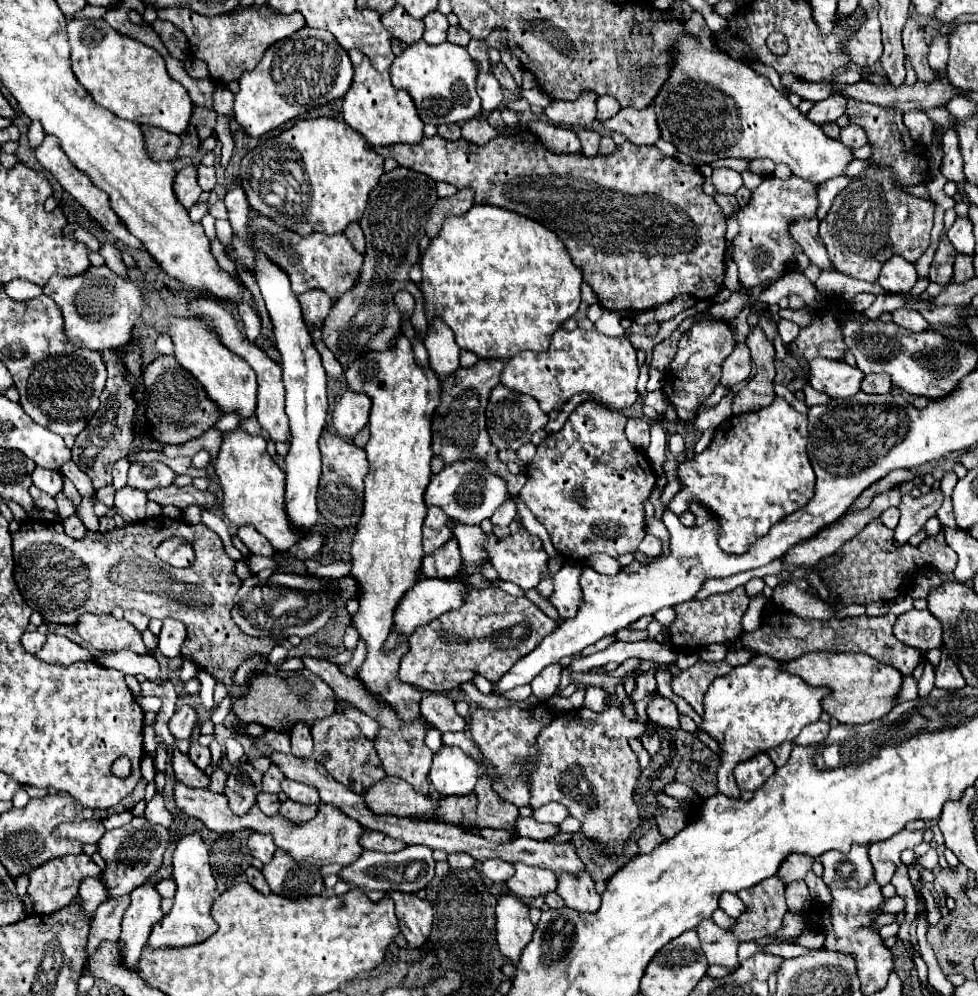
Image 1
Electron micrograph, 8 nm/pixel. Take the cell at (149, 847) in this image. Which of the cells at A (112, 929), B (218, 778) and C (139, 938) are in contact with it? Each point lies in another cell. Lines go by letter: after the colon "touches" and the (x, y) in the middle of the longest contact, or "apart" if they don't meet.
A: touches (118, 896)
B: apart
C: touches (140, 885)

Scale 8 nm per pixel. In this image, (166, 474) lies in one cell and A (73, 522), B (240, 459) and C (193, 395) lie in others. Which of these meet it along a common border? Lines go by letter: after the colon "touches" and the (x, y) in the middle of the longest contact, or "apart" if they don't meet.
A: apart
B: apart
C: apart

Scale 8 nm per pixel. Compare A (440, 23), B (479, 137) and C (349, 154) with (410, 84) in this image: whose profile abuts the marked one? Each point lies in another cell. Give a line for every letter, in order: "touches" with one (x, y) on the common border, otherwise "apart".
A: touches (432, 44)
B: touches (469, 119)
C: apart

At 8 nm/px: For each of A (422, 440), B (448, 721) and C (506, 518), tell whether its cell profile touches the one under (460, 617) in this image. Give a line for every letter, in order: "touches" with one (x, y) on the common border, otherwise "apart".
A: touches (398, 668)
B: touches (437, 692)
C: apart

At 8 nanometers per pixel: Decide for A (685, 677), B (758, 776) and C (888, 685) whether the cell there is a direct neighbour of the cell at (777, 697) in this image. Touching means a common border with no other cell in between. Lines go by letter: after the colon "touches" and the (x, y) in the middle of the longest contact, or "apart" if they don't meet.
A: touches (708, 689)
B: touches (739, 763)
C: touches (808, 683)

